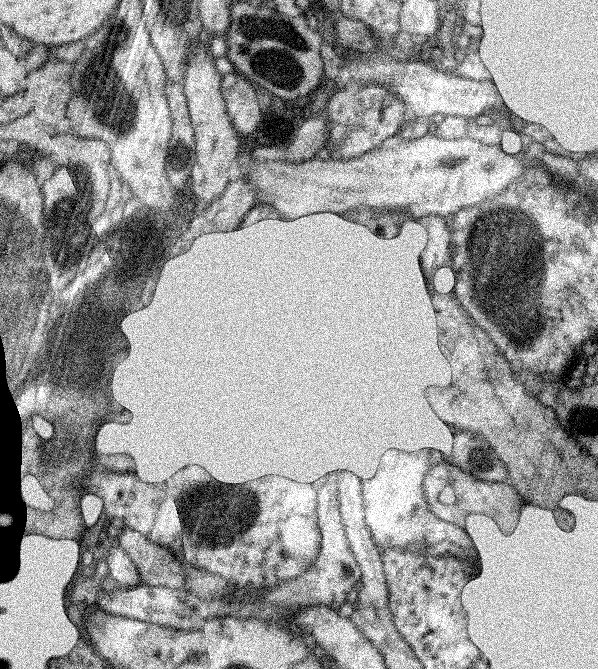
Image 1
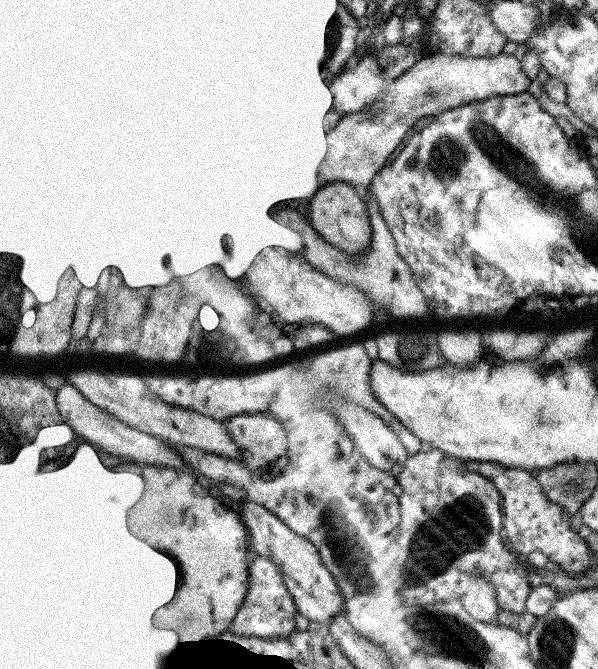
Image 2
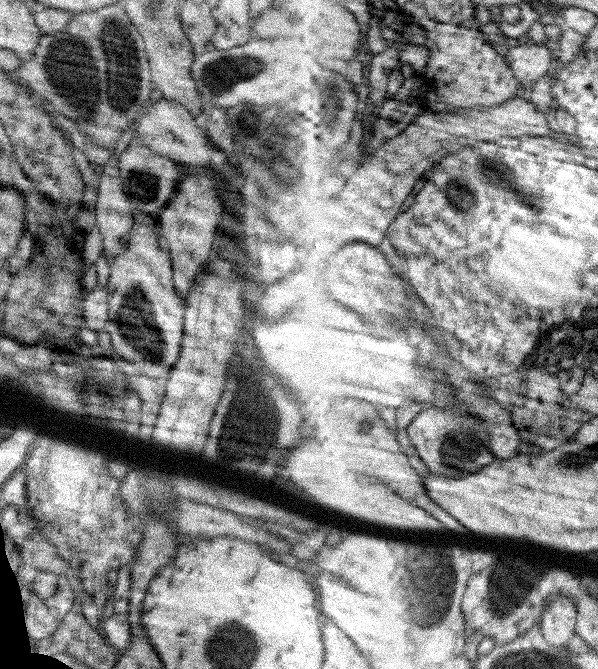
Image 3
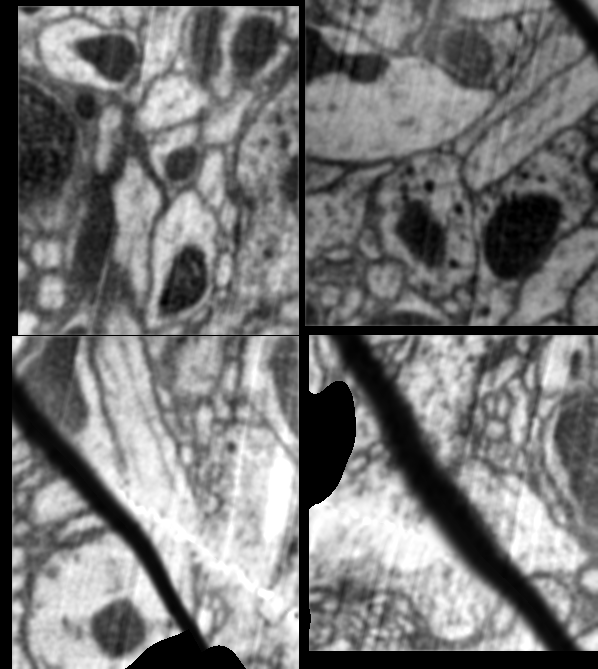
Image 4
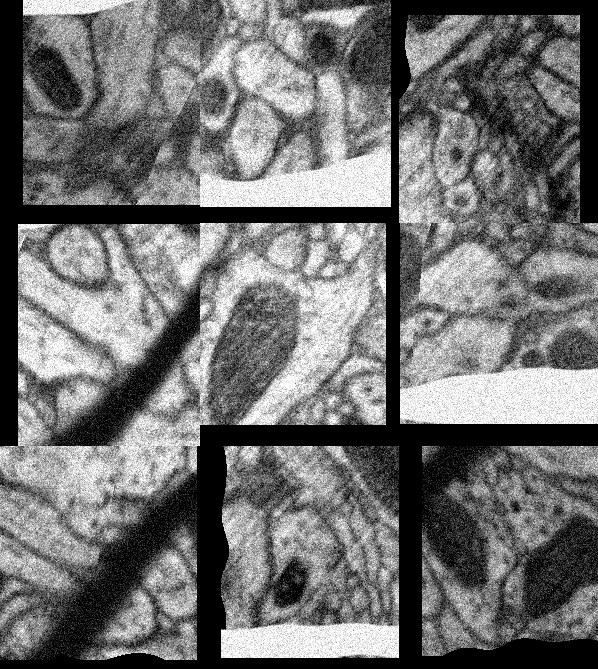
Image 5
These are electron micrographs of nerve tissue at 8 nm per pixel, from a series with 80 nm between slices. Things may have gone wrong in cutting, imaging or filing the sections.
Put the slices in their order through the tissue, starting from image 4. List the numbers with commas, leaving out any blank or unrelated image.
4, 3, 2, 5, 1

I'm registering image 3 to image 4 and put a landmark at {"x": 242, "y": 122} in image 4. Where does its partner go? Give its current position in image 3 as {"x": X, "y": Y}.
{"x": 82, "y": 152}

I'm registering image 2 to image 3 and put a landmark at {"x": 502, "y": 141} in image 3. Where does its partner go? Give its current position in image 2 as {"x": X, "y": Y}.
{"x": 491, "y": 98}

